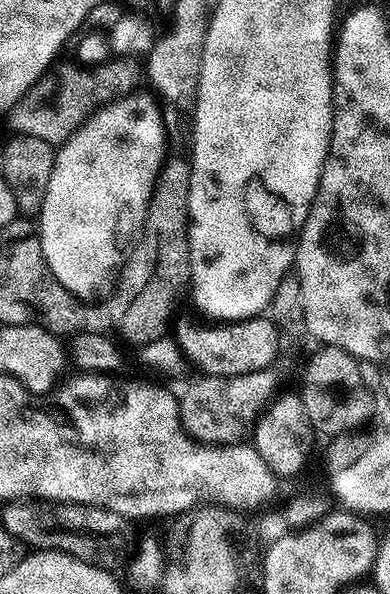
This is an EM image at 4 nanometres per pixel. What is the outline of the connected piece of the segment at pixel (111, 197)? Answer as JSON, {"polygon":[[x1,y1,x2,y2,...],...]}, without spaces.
{"polygon":[[133,91,117,101,101,105,77,127,68,141,56,149,48,194,38,214,42,255,50,271,66,291,85,303,92,303,95,297,103,298,109,292,130,246,144,228,144,216,152,202,152,189,166,164,164,148,168,145,168,137,164,134,160,105,150,94,140,92]]}

